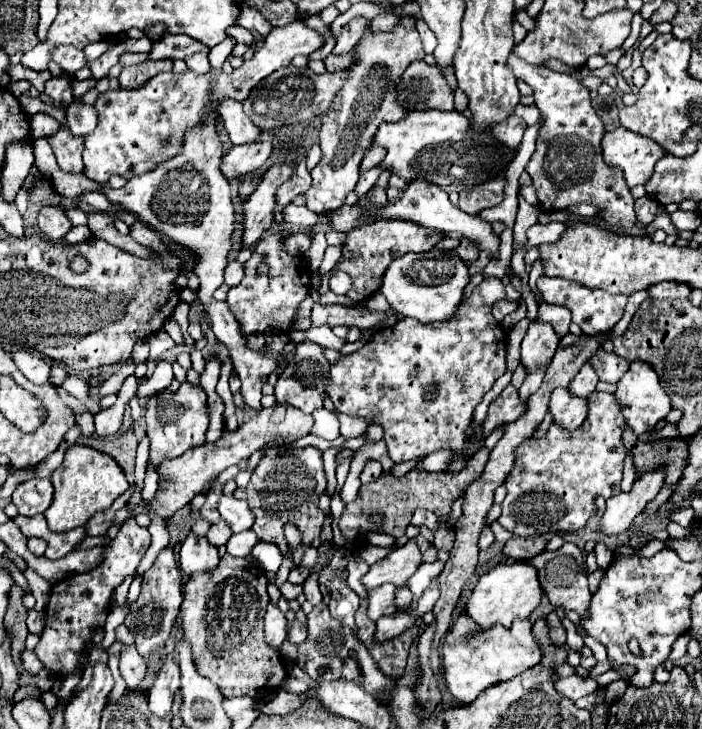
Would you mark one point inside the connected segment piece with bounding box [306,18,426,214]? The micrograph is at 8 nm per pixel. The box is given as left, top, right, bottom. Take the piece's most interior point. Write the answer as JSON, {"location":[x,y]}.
{"location":[369,96]}

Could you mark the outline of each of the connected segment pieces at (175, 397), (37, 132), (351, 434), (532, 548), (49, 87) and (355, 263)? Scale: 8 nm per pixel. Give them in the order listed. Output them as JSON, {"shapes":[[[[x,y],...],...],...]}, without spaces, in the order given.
{"shapes":[[[[184,382],[176,392],[170,388],[164,388],[162,400],[158,400],[158,414],[144,414],[146,418],[146,436],[150,440],[150,458],[148,462],[158,468],[160,462],[178,458],[184,454],[184,450],[196,448],[204,444],[204,434],[208,428],[208,416],[206,416],[206,392],[202,386],[194,386],[190,382]]],[[[38,112],[38,114],[34,114],[34,116],[30,118],[30,134],[32,134],[32,138],[44,138],[44,136],[48,136],[48,134],[54,134],[56,130],[60,130],[58,122],[52,120],[52,118],[50,118],[48,114],[44,114],[44,112]]],[[[342,412],[338,414],[338,420],[340,420],[340,434],[344,438],[356,438],[370,426],[370,422],[366,418],[348,416],[348,414],[342,414]]],[[[540,536],[540,538],[512,538],[506,542],[504,546],[504,554],[514,558],[514,560],[520,560],[520,558],[530,558],[530,556],[536,556],[540,552],[546,550],[546,540]]],[[[62,74],[60,78],[50,78],[46,82],[46,88],[44,88],[44,94],[48,94],[54,102],[60,102],[60,104],[68,104],[74,100],[72,96],[72,88],[70,88],[70,82],[72,82],[72,76],[70,74]]],[[[380,220],[380,222],[364,224],[360,228],[354,228],[352,232],[348,232],[346,242],[342,244],[342,258],[344,260],[338,262],[327,277],[335,271],[348,272],[352,276],[352,288],[346,296],[354,302],[366,300],[380,286],[380,278],[382,278],[384,270],[388,268],[388,262],[392,262],[394,258],[404,256],[406,252],[428,252],[434,246],[434,242],[436,240],[426,238],[426,228],[422,228],[418,224],[412,224],[412,222]]]]}

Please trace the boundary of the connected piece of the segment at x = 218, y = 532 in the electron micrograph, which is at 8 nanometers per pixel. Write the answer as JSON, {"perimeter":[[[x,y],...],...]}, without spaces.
{"perimeter":[[[220,520],[216,526],[210,526],[210,530],[208,530],[208,534],[206,534],[206,538],[208,538],[208,542],[212,542],[212,546],[222,546],[222,544],[226,544],[230,536],[232,536],[232,532],[230,532],[230,528],[226,526],[224,520]]]}

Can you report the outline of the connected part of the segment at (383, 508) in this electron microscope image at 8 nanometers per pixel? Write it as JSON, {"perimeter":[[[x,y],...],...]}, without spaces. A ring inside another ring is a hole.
{"perimeter":[[[480,448],[466,464],[466,468],[462,472],[456,472],[456,474],[448,474],[448,472],[422,472],[422,470],[410,470],[408,474],[404,474],[402,478],[396,478],[392,476],[390,472],[384,472],[376,482],[372,484],[364,484],[360,486],[360,492],[356,496],[356,506],[352,506],[352,514],[346,514],[346,520],[342,526],[340,522],[340,528],[342,528],[342,534],[346,534],[350,540],[358,542],[356,538],[356,528],[376,528],[378,532],[386,532],[386,534],[392,534],[396,538],[400,538],[406,530],[406,526],[410,524],[410,518],[414,514],[416,508],[426,508],[426,510],[432,510],[436,516],[448,516],[450,508],[452,508],[452,502],[460,496],[460,492],[464,492],[464,488],[474,482],[486,462],[488,462],[488,456],[490,452],[486,448]],[[378,514],[382,516],[384,520],[382,522],[374,522],[372,516]],[[352,522],[352,526],[350,526]],[[350,526],[350,528],[348,528]]]}

